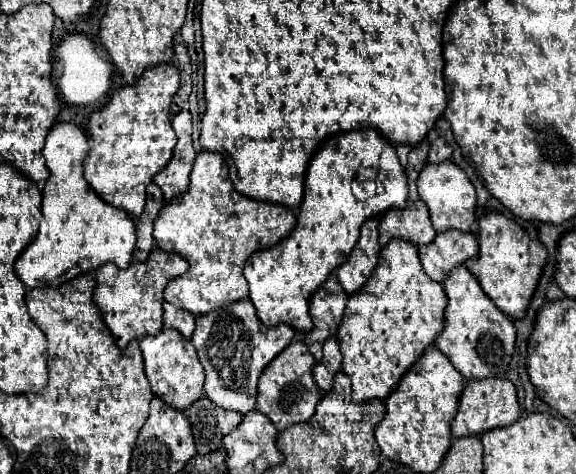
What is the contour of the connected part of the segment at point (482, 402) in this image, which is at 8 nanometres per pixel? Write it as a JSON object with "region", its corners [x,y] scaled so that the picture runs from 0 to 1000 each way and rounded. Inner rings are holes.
{"region":[[[832,800],[814,804],[797,850],[797,871],[783,892],[786,922],[814,922],[839,918],[842,909],[891,897],[905,880],[905,859],[898,846],[898,821],[880,800]]]}

